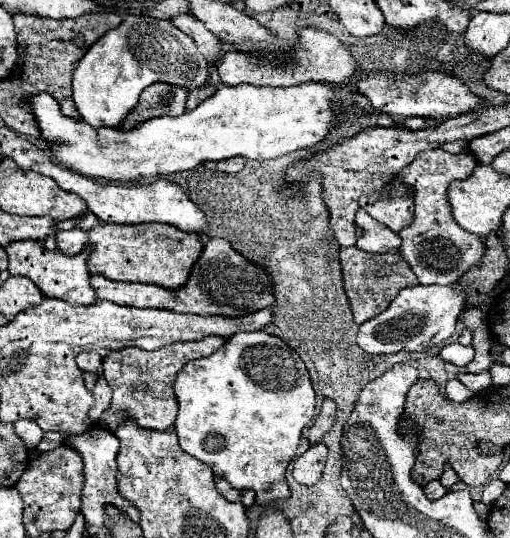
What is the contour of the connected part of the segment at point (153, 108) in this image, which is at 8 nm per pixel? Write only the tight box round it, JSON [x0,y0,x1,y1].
[121,83,187,131]

